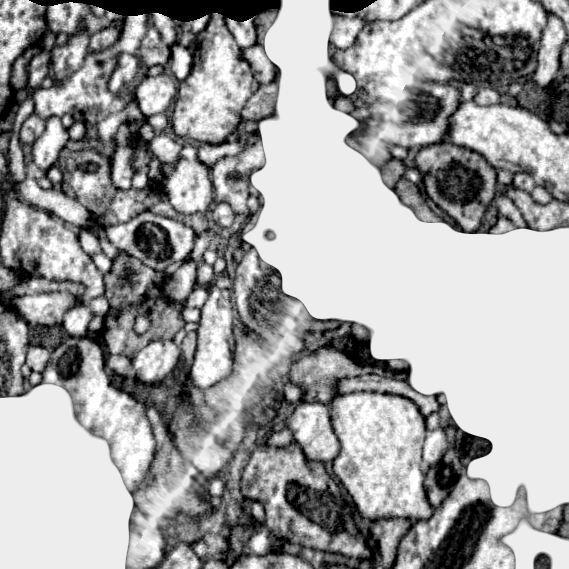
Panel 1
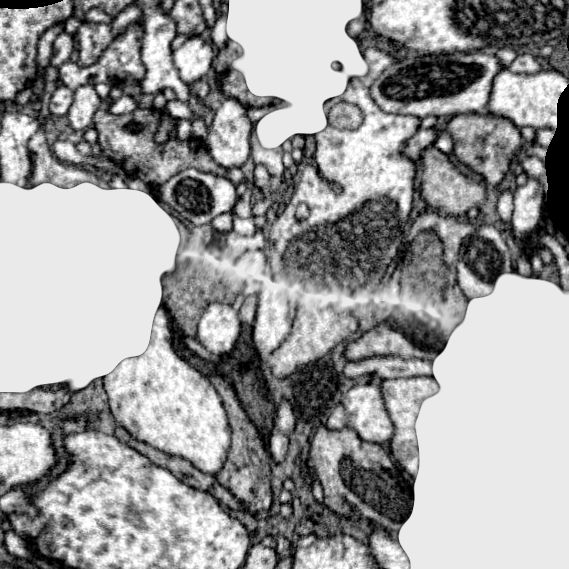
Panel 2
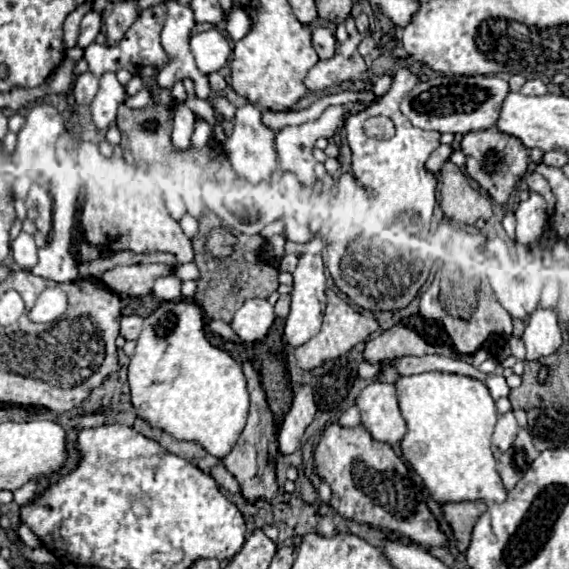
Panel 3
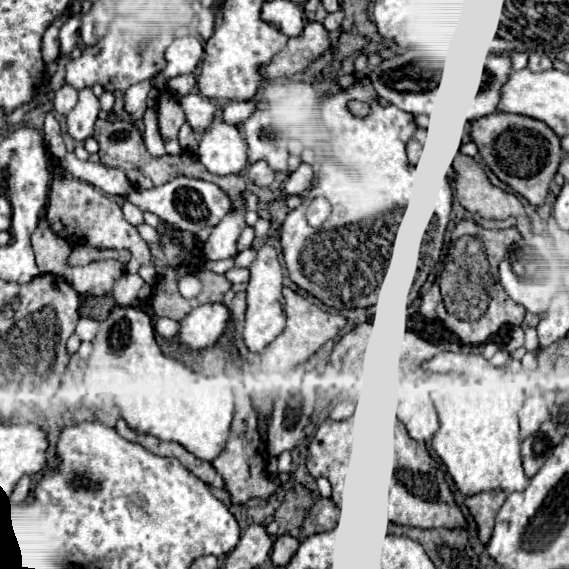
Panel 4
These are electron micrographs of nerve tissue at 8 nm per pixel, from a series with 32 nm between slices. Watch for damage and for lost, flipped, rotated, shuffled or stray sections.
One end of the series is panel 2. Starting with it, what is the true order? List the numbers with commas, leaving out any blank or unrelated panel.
2, 3, 1, 4

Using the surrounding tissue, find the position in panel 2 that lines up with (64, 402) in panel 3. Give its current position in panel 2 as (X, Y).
(45, 405)

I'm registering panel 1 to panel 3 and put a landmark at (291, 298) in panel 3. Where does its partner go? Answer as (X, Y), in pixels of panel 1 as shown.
(198, 336)

